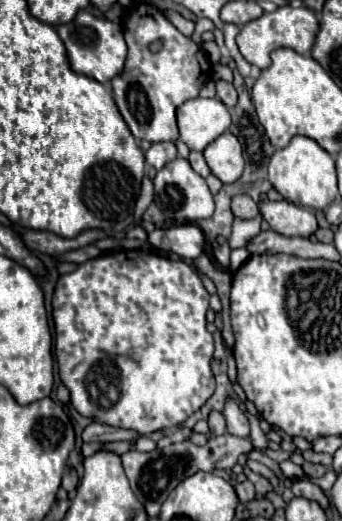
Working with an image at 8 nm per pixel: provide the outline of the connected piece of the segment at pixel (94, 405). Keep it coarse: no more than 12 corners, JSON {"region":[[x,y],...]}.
{"region":[[120,250],[62,274],[56,362],[94,422],[170,430],[214,392],[210,294]]}

